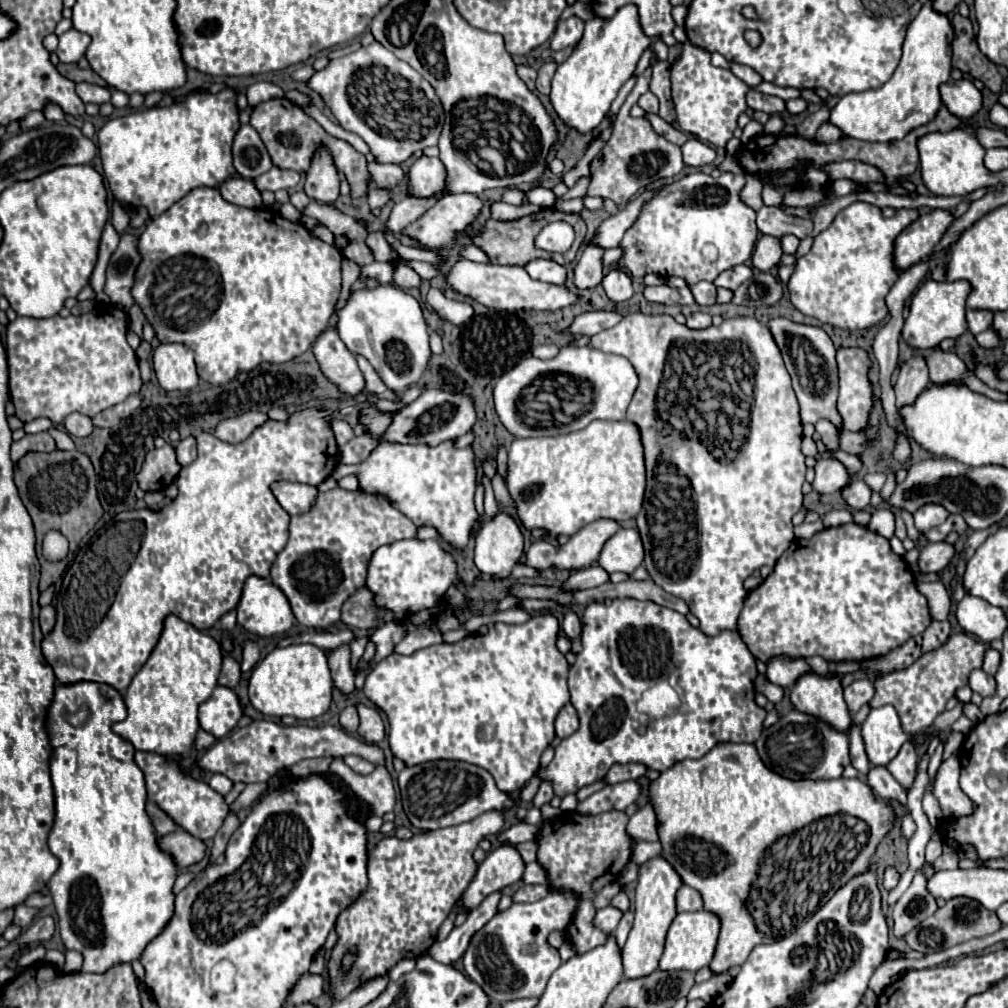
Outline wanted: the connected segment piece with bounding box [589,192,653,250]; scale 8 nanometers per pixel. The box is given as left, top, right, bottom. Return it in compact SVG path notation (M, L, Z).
M645 192L645 194L641 194L639 198L631 200L631 202L629 202L621 212L617 212L615 216L605 218L605 220L599 224L599 228L593 232L589 244L591 244L591 246L601 246L603 250L619 246L623 234L627 232L627 228L631 228L631 224L633 224L635 218L639 216L643 202L649 200L651 196L653 196L653 192Z

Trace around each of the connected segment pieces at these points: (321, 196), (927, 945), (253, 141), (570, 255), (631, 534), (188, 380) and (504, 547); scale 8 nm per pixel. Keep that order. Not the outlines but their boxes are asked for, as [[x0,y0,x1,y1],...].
[[305,144,339,204],[905,898,1001,954],[233,124,273,180],[475,208,587,266],[599,528,645,574],[153,344,199,392],[475,512,523,580]]

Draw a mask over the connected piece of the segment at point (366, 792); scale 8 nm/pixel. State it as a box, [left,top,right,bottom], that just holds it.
[331,760,395,816]

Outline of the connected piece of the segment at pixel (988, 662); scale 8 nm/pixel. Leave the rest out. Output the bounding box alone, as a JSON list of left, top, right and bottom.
[981,646,1001,676]

